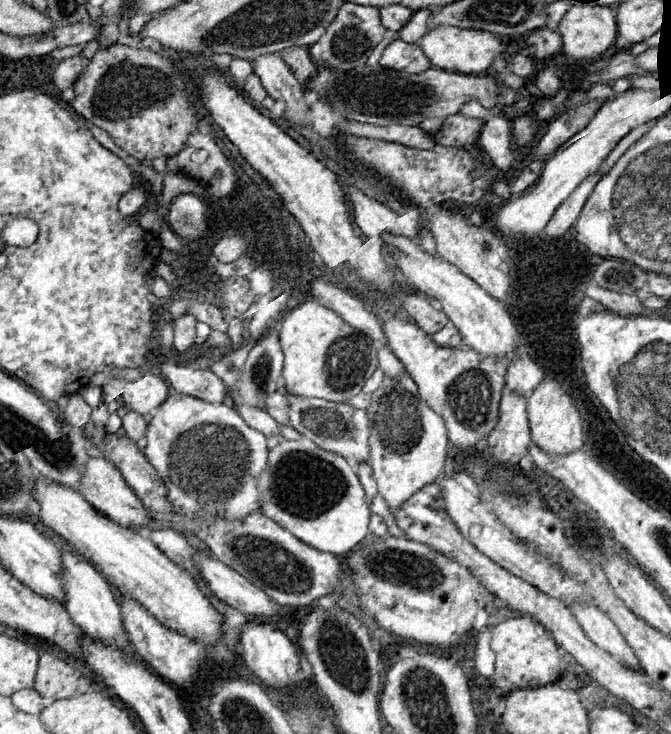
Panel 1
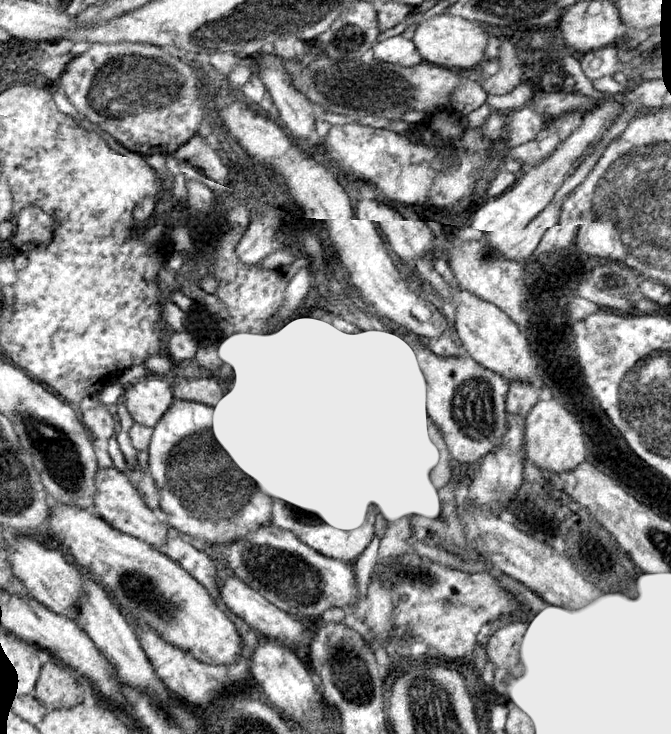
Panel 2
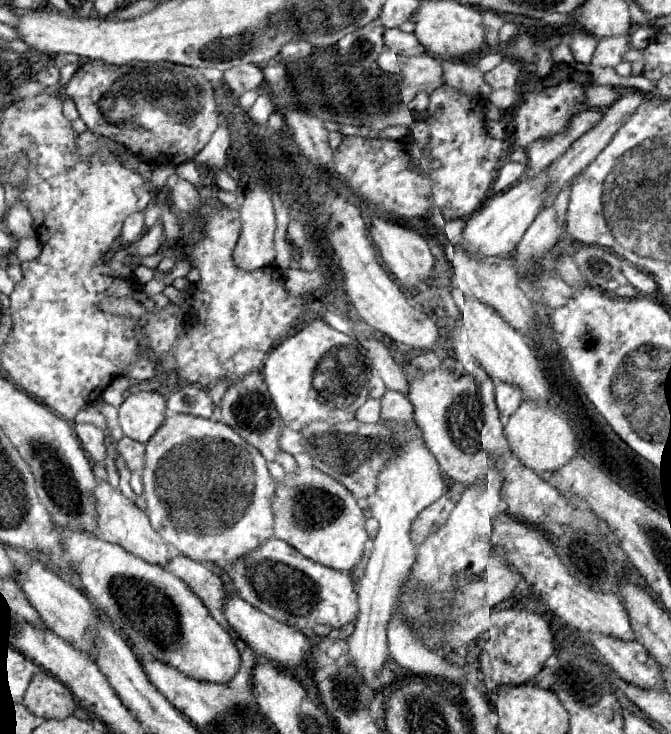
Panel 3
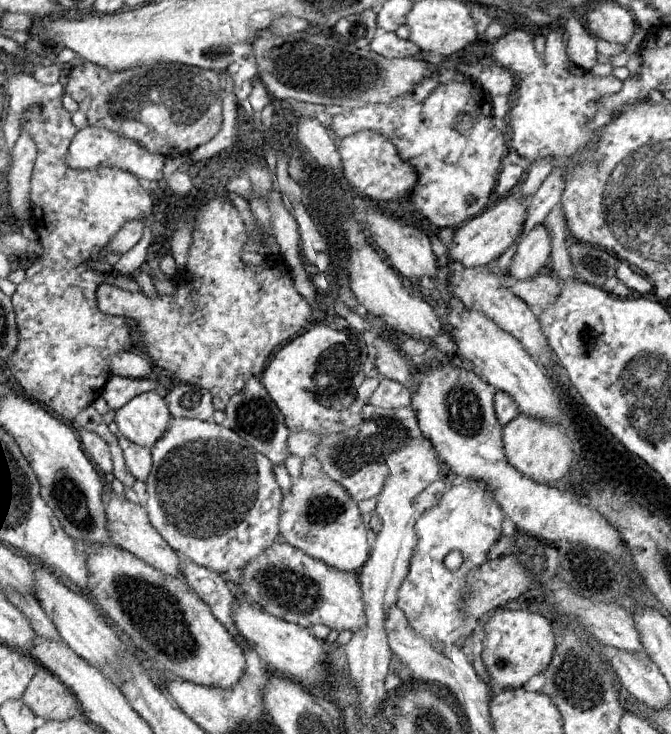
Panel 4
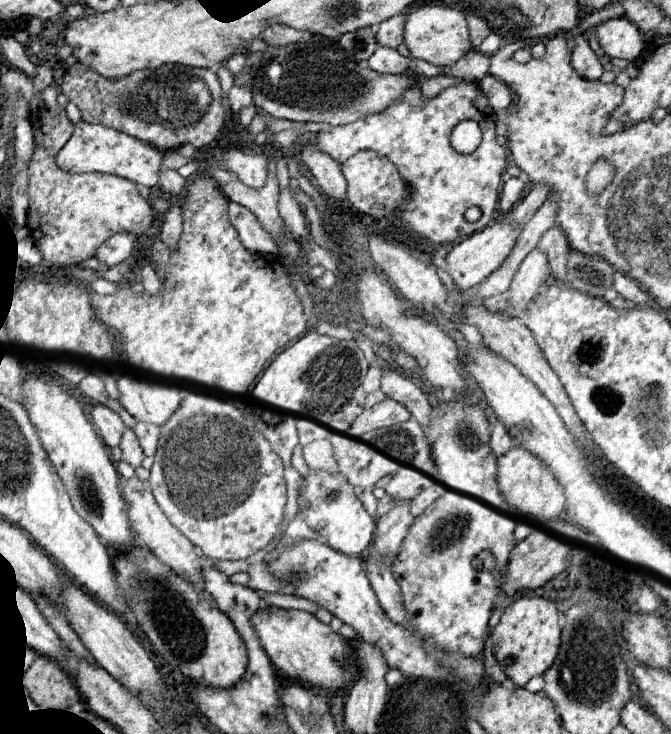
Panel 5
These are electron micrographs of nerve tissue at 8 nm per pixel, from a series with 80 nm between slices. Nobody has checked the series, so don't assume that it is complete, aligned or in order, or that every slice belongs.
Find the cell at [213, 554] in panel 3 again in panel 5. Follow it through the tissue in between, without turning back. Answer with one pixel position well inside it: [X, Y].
[219, 479]

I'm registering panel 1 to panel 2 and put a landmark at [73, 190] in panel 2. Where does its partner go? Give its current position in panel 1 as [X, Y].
[55, 192]

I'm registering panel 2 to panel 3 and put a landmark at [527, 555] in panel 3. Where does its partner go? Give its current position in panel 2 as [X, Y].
[539, 567]

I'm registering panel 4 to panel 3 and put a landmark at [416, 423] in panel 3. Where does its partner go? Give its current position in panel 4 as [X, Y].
[411, 405]

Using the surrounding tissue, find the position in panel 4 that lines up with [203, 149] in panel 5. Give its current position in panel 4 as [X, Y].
[209, 147]

